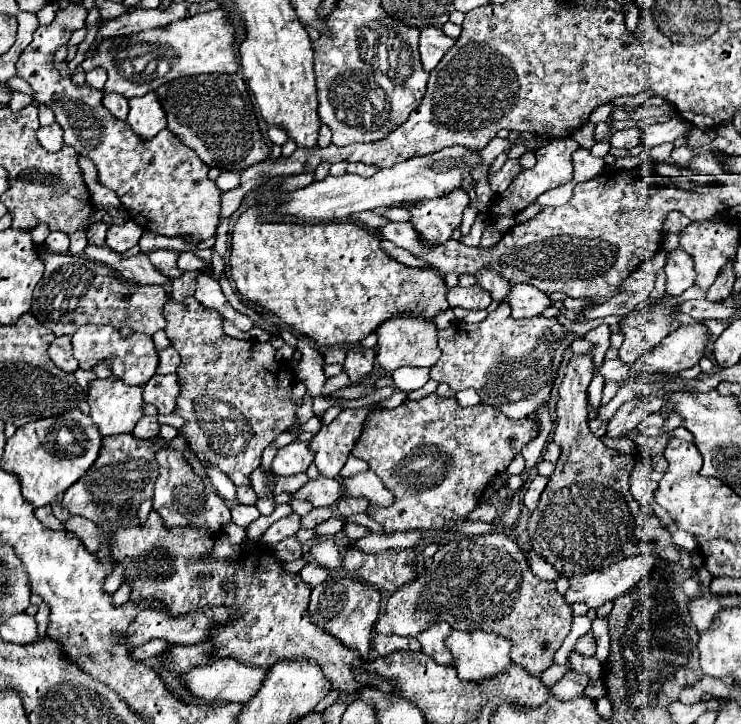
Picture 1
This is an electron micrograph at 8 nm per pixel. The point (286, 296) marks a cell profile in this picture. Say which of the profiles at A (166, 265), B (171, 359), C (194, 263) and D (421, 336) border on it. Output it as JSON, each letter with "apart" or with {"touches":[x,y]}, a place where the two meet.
{"A":"apart","B":"apart","C":"apart","D":{"touches":[405,312]}}

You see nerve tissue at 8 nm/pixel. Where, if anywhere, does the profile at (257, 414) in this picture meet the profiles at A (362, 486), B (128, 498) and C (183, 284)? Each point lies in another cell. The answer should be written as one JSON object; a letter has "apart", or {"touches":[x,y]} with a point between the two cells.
{"A":"apart","B":{"touches":[185,438]},"C":{"touches":[181,299]}}

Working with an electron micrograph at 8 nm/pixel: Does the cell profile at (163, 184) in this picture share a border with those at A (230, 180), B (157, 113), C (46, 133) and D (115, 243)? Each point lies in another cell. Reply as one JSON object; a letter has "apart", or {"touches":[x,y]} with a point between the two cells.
{"A":{"touches":[218,187]},"B":{"touches":[140,135]},"C":{"touches":[62,132]},"D":{"touches":[137,223]}}

